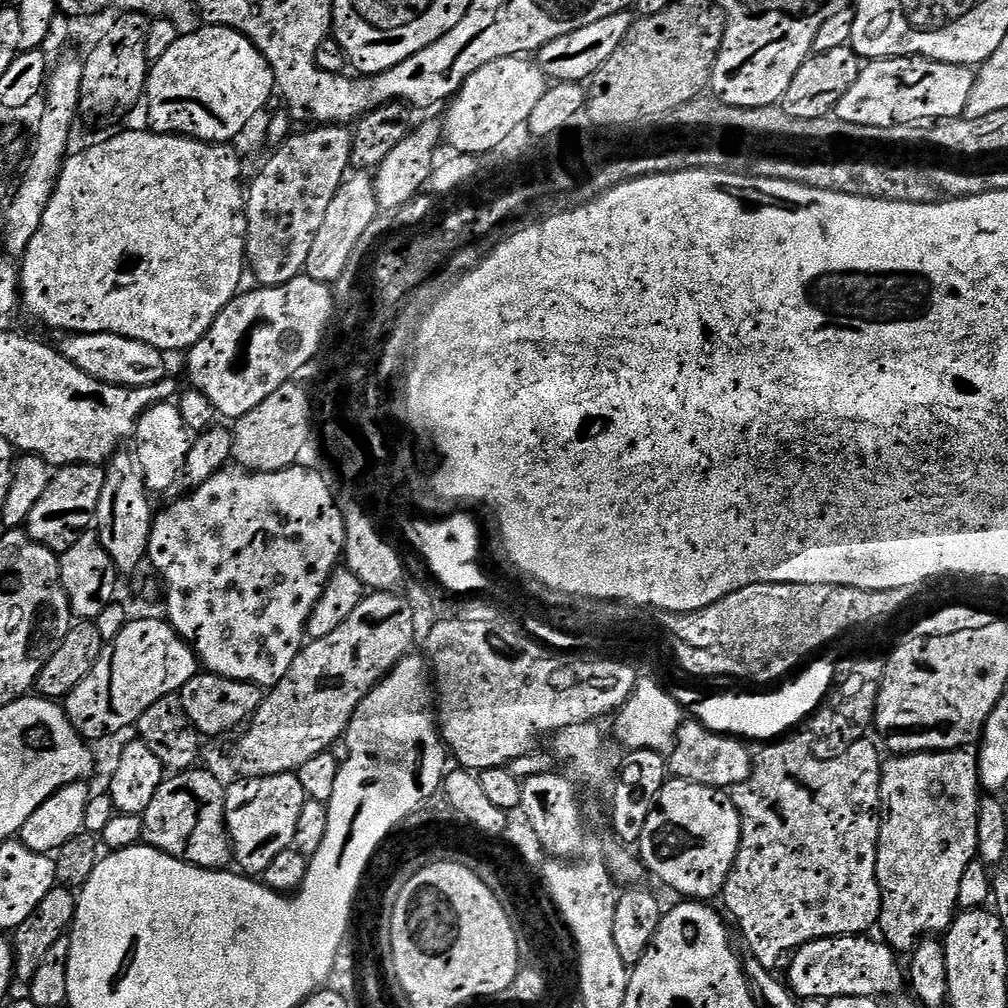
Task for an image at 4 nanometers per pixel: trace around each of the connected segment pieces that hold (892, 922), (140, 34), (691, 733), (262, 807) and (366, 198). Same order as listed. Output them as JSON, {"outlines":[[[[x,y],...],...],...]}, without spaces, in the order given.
{"outlines":[[[[971,747],[952,752],[913,752],[896,754],[883,761],[880,769],[880,841],[876,877],[880,887],[879,935],[897,954],[911,954],[925,940],[947,932],[958,915],[958,889],[966,866],[978,856],[980,817],[980,761]]],[[[137,12],[117,15],[116,25],[97,42],[84,60],[80,111],[92,120],[128,112],[146,96],[150,61],[146,58],[149,17]]],[[[688,718],[681,723],[676,742],[672,745],[671,752],[667,753],[668,771],[678,780],[731,790],[746,782],[746,778],[750,778],[752,773],[754,756],[753,753],[748,753],[747,746],[749,747],[743,739],[711,732],[695,719]]],[[[291,772],[274,774],[273,776],[259,776],[253,780],[247,778],[237,779],[237,784],[227,785],[224,797],[224,817],[228,823],[228,836],[232,839],[232,854],[239,871],[244,874],[262,874],[282,850],[293,847],[296,843],[298,818],[302,815],[302,806],[306,799],[302,790],[302,782]]],[[[353,171],[345,179],[338,194],[334,194],[334,202],[330,202],[326,209],[326,219],[314,237],[314,246],[310,246],[310,258],[306,258],[304,272],[307,276],[329,286],[339,282],[355,247],[368,236],[367,232],[376,220],[376,212],[380,211],[375,179],[367,171]]]]}

